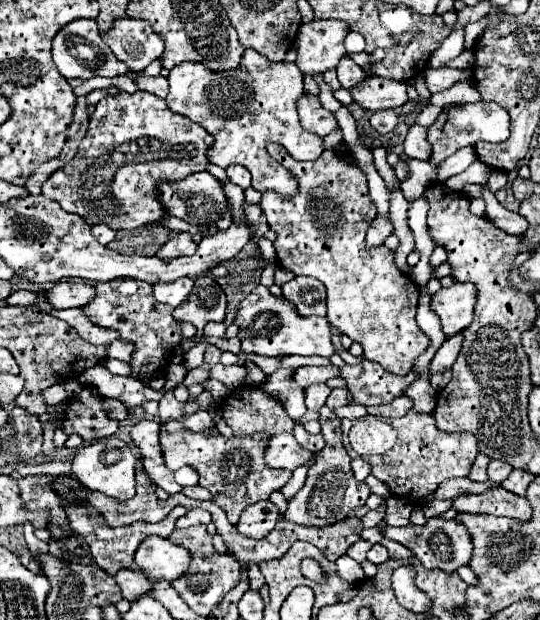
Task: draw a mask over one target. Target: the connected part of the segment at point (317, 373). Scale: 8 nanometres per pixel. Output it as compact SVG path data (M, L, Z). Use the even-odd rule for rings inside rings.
M328 365L328 367L298 367L298 369L294 369L292 379L294 379L296 385L306 389L312 383L322 383L322 381L328 381L332 377L338 377L338 375L340 375L340 369L334 367L334 365Z

